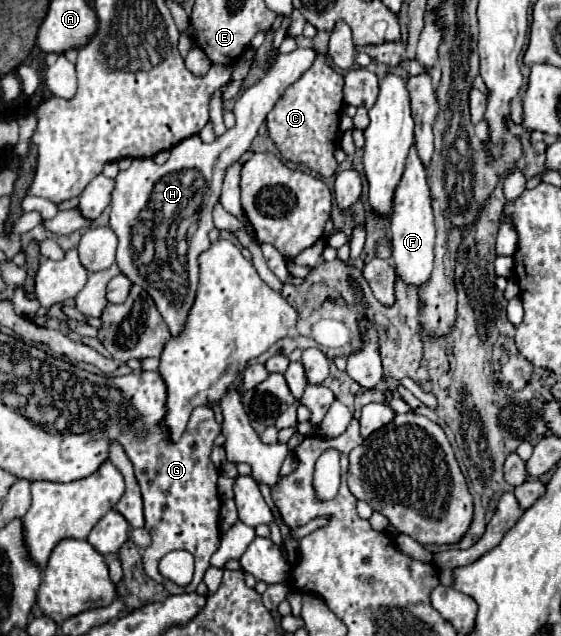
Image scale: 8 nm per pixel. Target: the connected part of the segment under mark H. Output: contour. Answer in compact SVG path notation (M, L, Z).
M296 49L288 55L278 55L274 67L250 89L244 91L244 95L234 105L236 125L228 129L222 137L218 137L212 143L204 143L198 135L192 135L184 141L180 141L176 147L170 149L170 159L164 165L154 163L154 159L134 159L132 165L126 171L120 171L116 177L116 187L112 191L112 203L110 203L110 227L118 237L118 253L116 263L120 271L136 285L144 287L148 295L154 299L164 323L168 325L170 335L180 335L184 331L184 319L188 319L188 311L192 309L192 303L196 299L196 287L200 283L200 271L198 271L198 257L202 251L210 247L210 231L214 229L212 221L212 209L220 201L220 191L224 183L226 169L240 159L244 151L250 149L252 139L258 133L258 127L264 123L268 111L276 105L280 95L302 77L302 73L314 63L314 49Z

